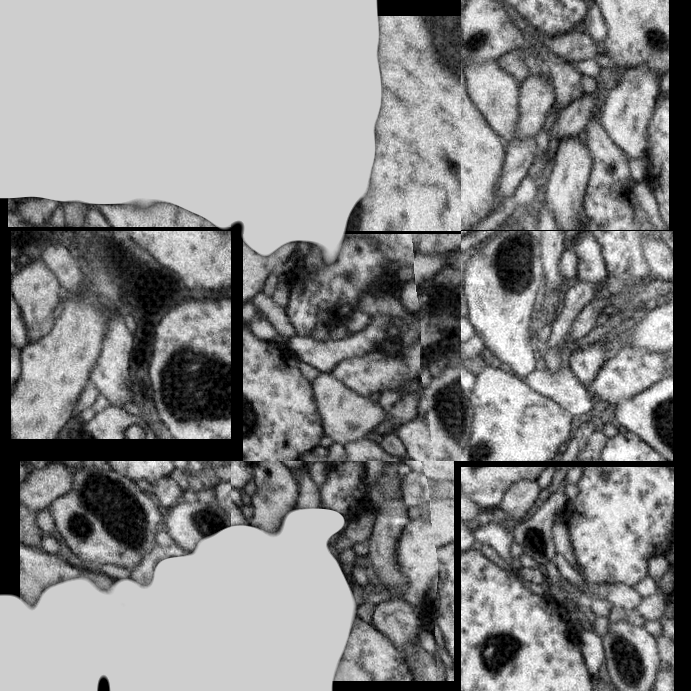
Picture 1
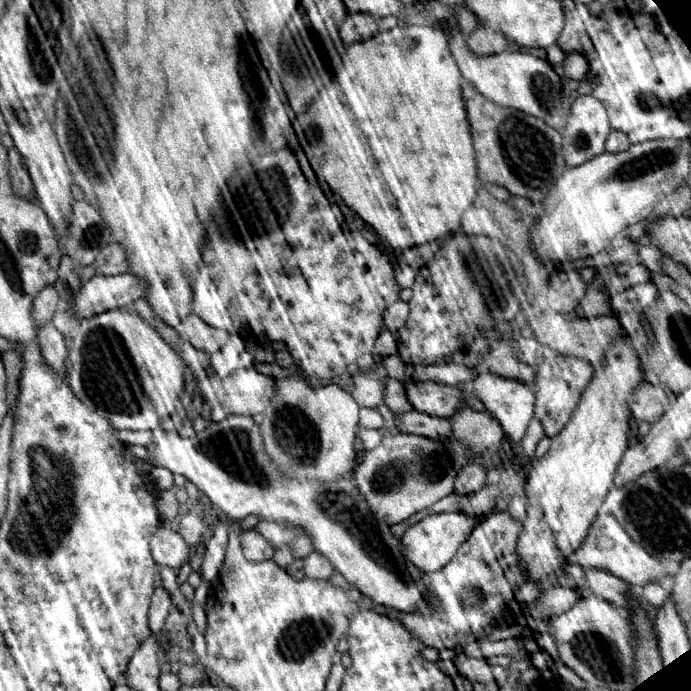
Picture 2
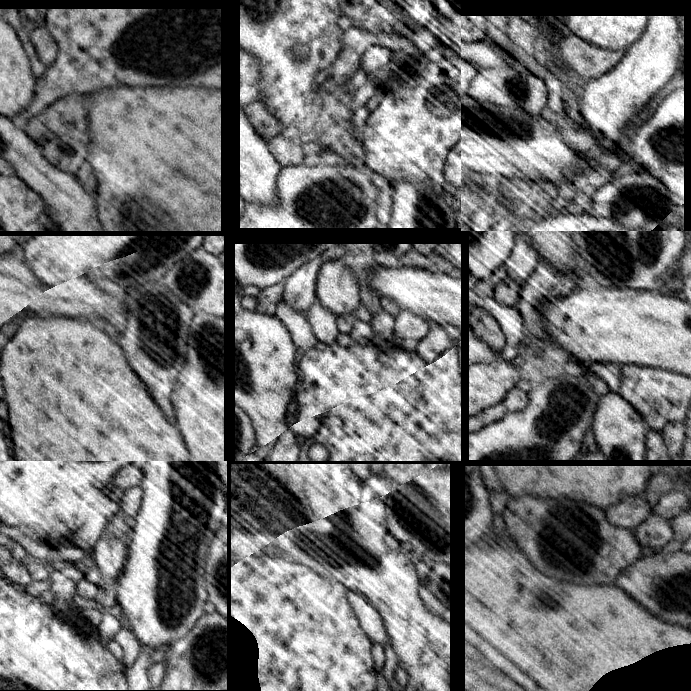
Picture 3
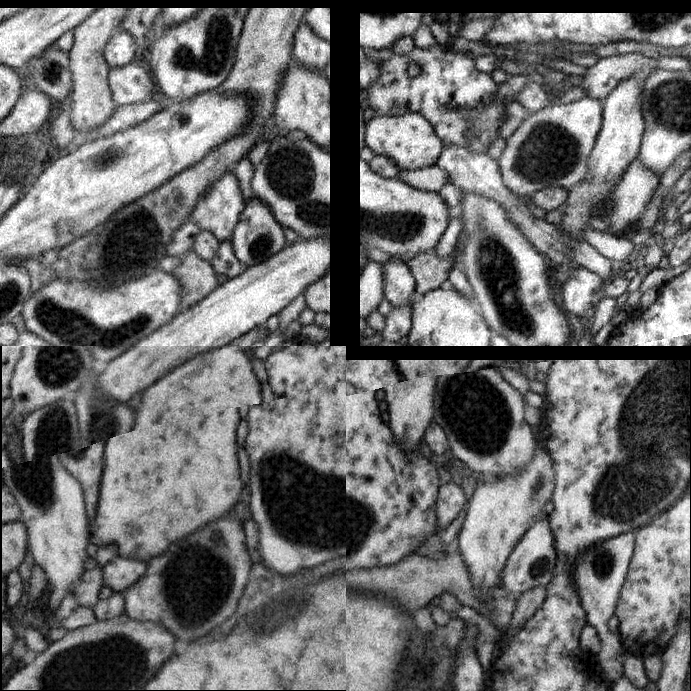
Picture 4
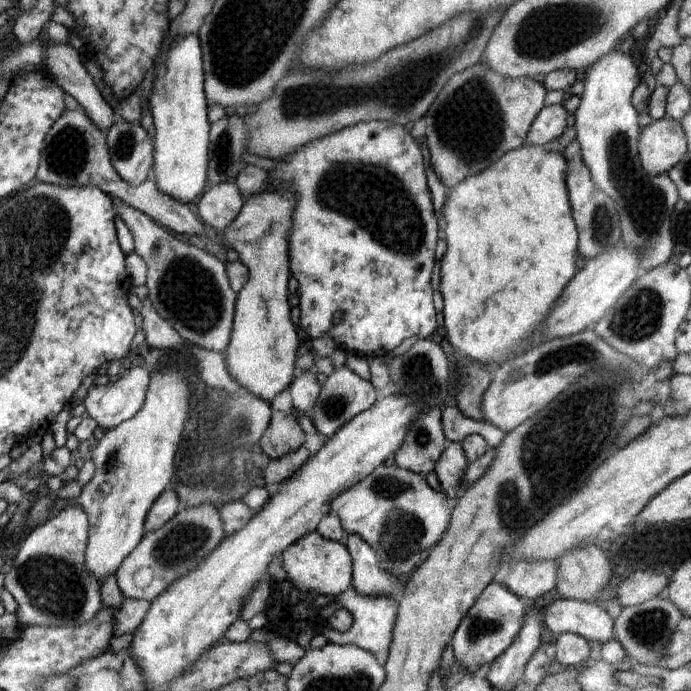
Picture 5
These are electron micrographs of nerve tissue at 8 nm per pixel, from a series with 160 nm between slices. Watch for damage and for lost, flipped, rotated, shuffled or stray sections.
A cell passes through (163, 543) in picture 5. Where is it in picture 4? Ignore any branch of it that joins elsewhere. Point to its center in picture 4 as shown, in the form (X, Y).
(552, 147)

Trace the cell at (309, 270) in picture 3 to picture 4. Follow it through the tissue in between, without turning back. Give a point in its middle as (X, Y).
(399, 283)

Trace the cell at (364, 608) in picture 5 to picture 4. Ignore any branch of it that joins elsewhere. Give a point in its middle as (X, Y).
(312, 50)

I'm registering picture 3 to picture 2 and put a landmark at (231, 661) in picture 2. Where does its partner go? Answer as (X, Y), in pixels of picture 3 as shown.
(5, 487)

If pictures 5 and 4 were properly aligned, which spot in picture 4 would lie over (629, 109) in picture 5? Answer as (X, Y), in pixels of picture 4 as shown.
(45, 579)

